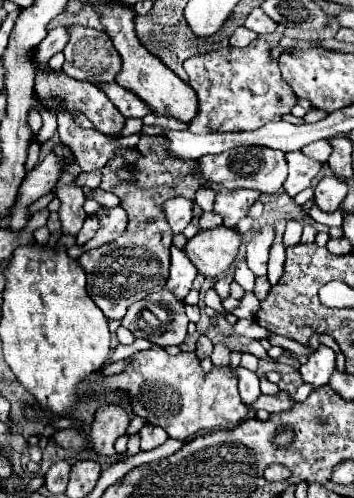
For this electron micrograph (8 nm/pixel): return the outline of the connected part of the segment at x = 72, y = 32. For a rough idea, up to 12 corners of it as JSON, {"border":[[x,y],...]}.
{"border":[[67,26],[63,72],[115,82],[121,60],[101,30]]}

